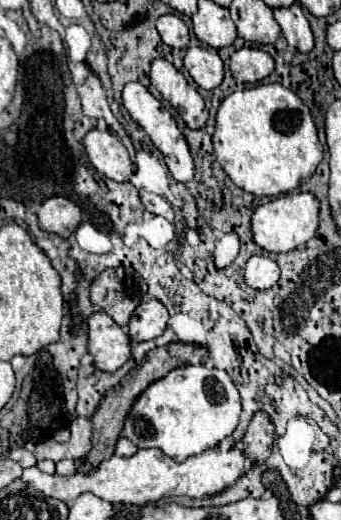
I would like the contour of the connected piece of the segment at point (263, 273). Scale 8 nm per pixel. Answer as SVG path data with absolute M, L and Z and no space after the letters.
M252 255L246 263L246 281L254 289L268 289L280 279L278 263L270 255Z

